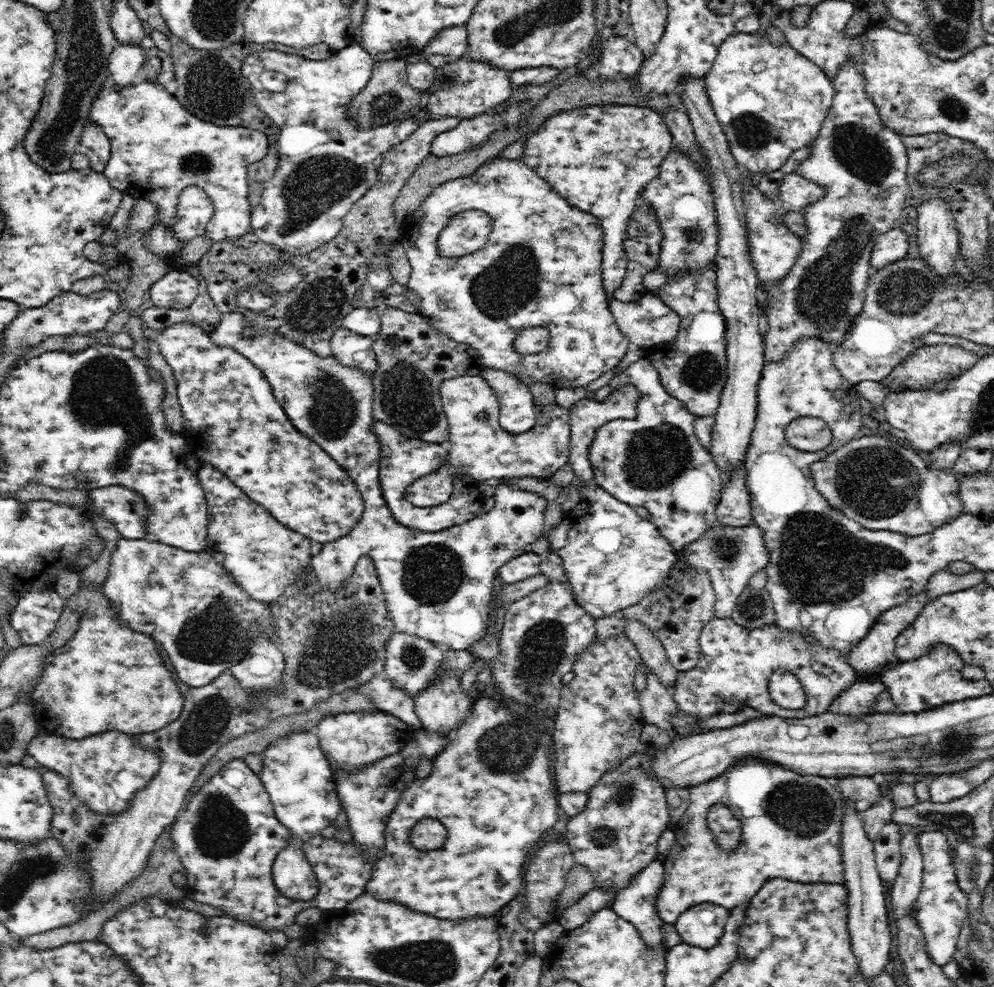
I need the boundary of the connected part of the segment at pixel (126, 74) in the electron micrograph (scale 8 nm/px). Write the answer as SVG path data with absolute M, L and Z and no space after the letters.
M117 43L114 50L110 52L108 76L116 81L118 87L129 85L143 66L144 58L146 53L141 46Z

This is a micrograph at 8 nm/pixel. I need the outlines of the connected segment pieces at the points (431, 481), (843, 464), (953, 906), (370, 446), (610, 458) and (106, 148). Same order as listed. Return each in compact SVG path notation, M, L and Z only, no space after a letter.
M462 375L443 380L440 384L443 410L449 422L448 456L440 470L430 472L407 486L405 497L417 507L438 506L446 502L454 490L454 478L470 475L476 481L512 478L550 480L569 462L569 408L559 404L536 407L536 424L522 434L510 434L499 423L500 403L495 390L479 375Z
M866 435L852 439L809 467L815 488L829 505L841 510L848 518L868 530L888 530L906 536L920 536L936 530L942 524L948 524L950 520L956 520L956 516L963 514L962 501L958 497L960 483L952 471L938 470L926 463L911 446L904 447L883 437Z
M924 831L919 833L918 842L923 860L923 882L912 915L926 937L924 941L929 957L942 967L953 960L960 928L967 918L968 897L959 887L953 865L953 849L947 838L940 831Z
M242 311L223 314L211 333L211 340L216 345L236 349L264 373L264 377L272 385L274 397L292 424L319 444L350 475L364 499L365 509L358 524L346 536L324 543L319 554L311 558L310 565L316 573L316 579L320 581L320 587L330 592L337 591L352 574L358 559L368 556L374 561L396 632L419 636L435 644L441 643L451 651L468 650L472 644L486 636L488 621L496 607L497 585L494 585L494 579L500 566L504 566L512 558L532 552L532 544L542 536L544 510L548 500L537 492L520 489L518 485L495 483L494 507L463 525L454 525L438 532L424 532L398 523L392 516L380 487L380 439L372 431L372 424L376 421L372 416L373 375L356 367L344 366L333 356L316 355L316 351L286 340L276 332L266 332L262 336L256 334L252 338L244 337L243 331L246 328Z
M644 356L640 360L636 360L634 364L630 364L624 372L617 372L613 378L606 384L602 386L600 389L595 391L595 399L598 402L602 402L609 397L609 394L612 391L615 391L618 387L622 385L629 385L632 384L640 391L638 396L638 406L636 406L636 416L633 419L626 420L624 418L614 419L606 424L603 424L597 431L592 440L592 444L589 448L589 459L590 464L592 465L592 471L594 471L594 481L600 488L603 488L607 491L608 494L612 495L616 500L620 502L624 502L629 504L630 506L644 506L644 508L648 509L648 512L651 514L651 518L653 523L658 527L658 530L664 535L664 538L670 541L672 547L676 549L678 552L681 552L682 549L687 545L690 544L693 540L698 540L700 536L703 535L704 531L707 531L716 521L717 521L717 514L716 514L716 507L720 502L724 484L721 479L721 471L716 465L716 461L712 459L712 454L710 454L709 449L705 449L702 447L702 443L698 441L698 437L696 436L694 430L694 423L695 417L685 406L681 400L670 396L663 387L663 384L660 380L660 375L655 368L653 368L652 363Z
M87 122L79 140L78 152L89 158L89 166L96 172L104 172L110 158L110 139L104 129Z

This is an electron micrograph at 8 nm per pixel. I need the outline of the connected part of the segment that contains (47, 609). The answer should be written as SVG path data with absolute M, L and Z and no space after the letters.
M34 588L30 592L22 592L17 603L10 612L9 625L18 634L21 644L33 645L43 643L56 628L64 608L64 600L54 590Z

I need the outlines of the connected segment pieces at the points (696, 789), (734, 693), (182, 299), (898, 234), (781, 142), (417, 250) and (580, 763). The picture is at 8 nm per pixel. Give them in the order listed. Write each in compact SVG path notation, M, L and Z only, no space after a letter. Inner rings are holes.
M744 758L730 765L726 771L720 776L713 778L699 785L689 787L690 804L681 820L676 823L674 831L676 833L676 842L670 847L666 853L666 859L663 860L664 865L664 884L660 888L656 899L656 908L658 916L664 923L674 925L677 918L690 907L700 903L714 903L723 906L729 910L739 907L742 903L750 902L751 898L762 888L764 882L768 882L770 878L782 878L797 883L844 883L844 871L841 855L841 825L843 824L843 816L845 814L844 803L842 803L842 793L838 792L832 784L828 783L828 777L803 775L792 770L788 770L776 763L764 761L764 759ZM722 803L727 806L735 818L740 820L742 826L742 840L738 844L738 848L734 852L726 852L715 841L713 834L707 824L707 815L713 804Z
M714 616L708 624L704 625L699 643L701 655L698 664L692 670L680 671L672 690L674 690L673 698L678 704L679 712L700 720L717 713L734 714L745 707L754 708L762 715L780 716L784 719L804 719L808 716L819 716L828 712L836 696L848 691L848 688L858 680L857 672L847 663L841 652L835 648L819 646L813 638L803 636L795 630L780 630L777 624L766 624L762 628L746 630L743 626L736 624L731 616L728 618ZM778 669L790 671L800 680L804 693L808 697L804 708L790 711L773 703L769 696L768 685L772 673Z
M169 271L149 288L151 304L163 310L189 307L198 291L198 280L189 271Z
M897 225L893 230L882 234L870 252L870 265L873 270L880 270L892 262L904 259L910 248L909 232Z
M734 31L719 46L712 68L705 73L707 96L725 132L731 153L741 170L769 173L778 170L795 150L809 145L820 132L834 98L830 77L800 52L787 45L772 45L768 36Z
M499 157L490 158L486 164L478 167L474 174L465 177L458 177L449 180L435 188L426 201L420 206L419 210L412 212L411 215L403 222L403 230L397 242L404 247L407 258L411 265L410 280L408 287L410 290L417 292L421 298L421 312L417 312L426 318L440 334L448 336L456 343L466 343L476 349L477 355L481 358L486 367L506 371L516 375L518 381L528 385L531 390L531 382L544 383L550 385L554 390L559 388L586 388L589 382L600 378L604 372L617 366L627 353L630 347L628 338L620 331L614 315L609 309L609 299L603 287L603 260L604 232L600 227L600 220L593 215L588 215L576 207L572 207L570 202L562 199L557 194L549 182L546 182L535 170L532 170L521 158L516 159L499 159ZM466 210L482 210L493 219L493 230L490 234L489 241L476 252L462 257L445 257L443 253L443 233L449 223L459 214ZM529 326L543 327L550 332L550 349L545 354L537 353L519 353L512 347L514 340L520 335L520 332L528 329Z
M625 632L608 637L606 640L596 641L595 638L576 655L571 670L574 672L574 679L561 690L560 704L555 718L556 725L552 730L554 757L552 772L558 794L588 793L605 772L641 750L640 733L646 723L643 721L639 693L634 687L636 668L640 660L638 649Z

